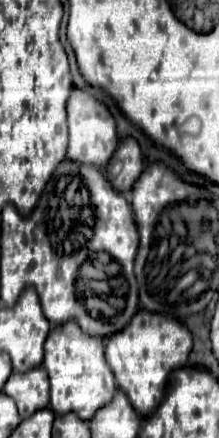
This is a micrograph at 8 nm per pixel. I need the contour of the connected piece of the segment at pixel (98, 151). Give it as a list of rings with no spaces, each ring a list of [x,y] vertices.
[[[78,87],[72,89],[70,99],[66,103],[66,111],[68,111],[68,131],[70,131],[68,159],[104,167],[118,147],[116,121],[114,121],[112,113],[106,109],[106,105],[102,105],[100,101],[96,101],[92,95],[88,95],[86,91],[82,91]]]

